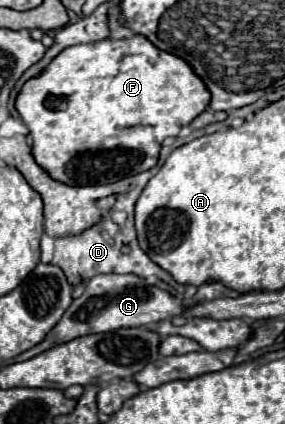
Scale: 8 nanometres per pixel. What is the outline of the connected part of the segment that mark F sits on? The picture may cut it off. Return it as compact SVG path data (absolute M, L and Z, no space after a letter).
M136 35L120 41L102 39L64 49L38 79L24 85L16 99L16 109L30 129L36 163L46 169L52 179L66 185L98 185L152 169L158 161L162 141L178 135L184 125L190 125L204 113L210 97L204 81L192 73L192 67L182 57L164 53L144 35Z

